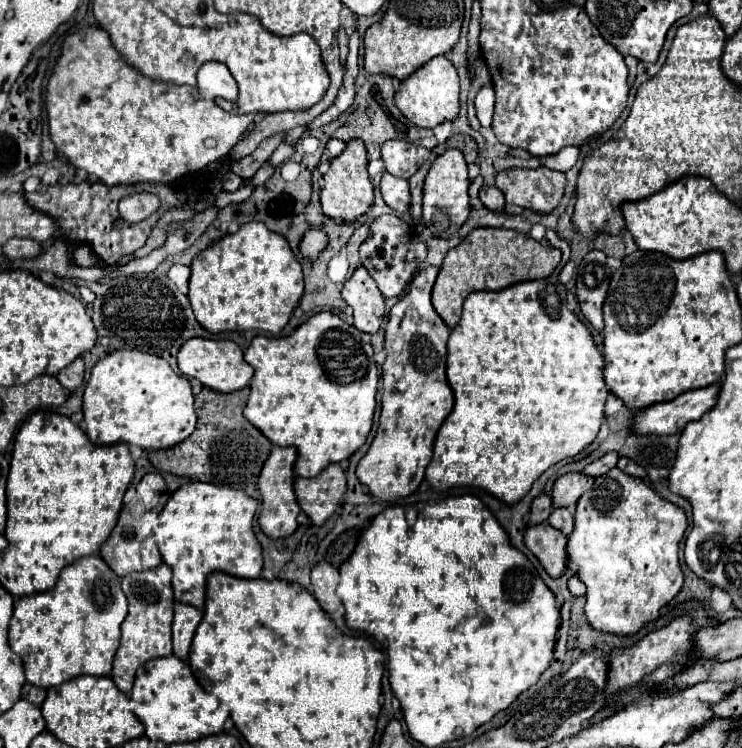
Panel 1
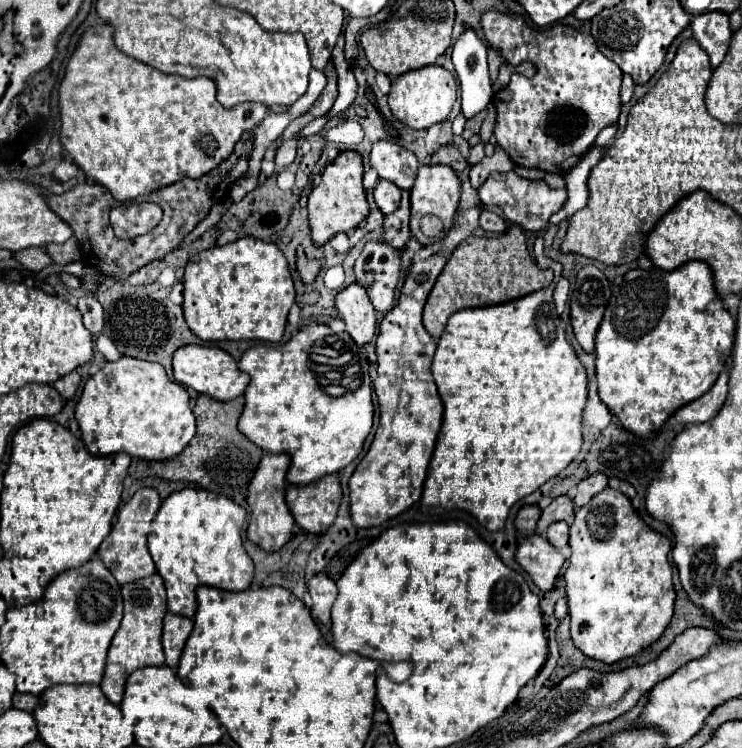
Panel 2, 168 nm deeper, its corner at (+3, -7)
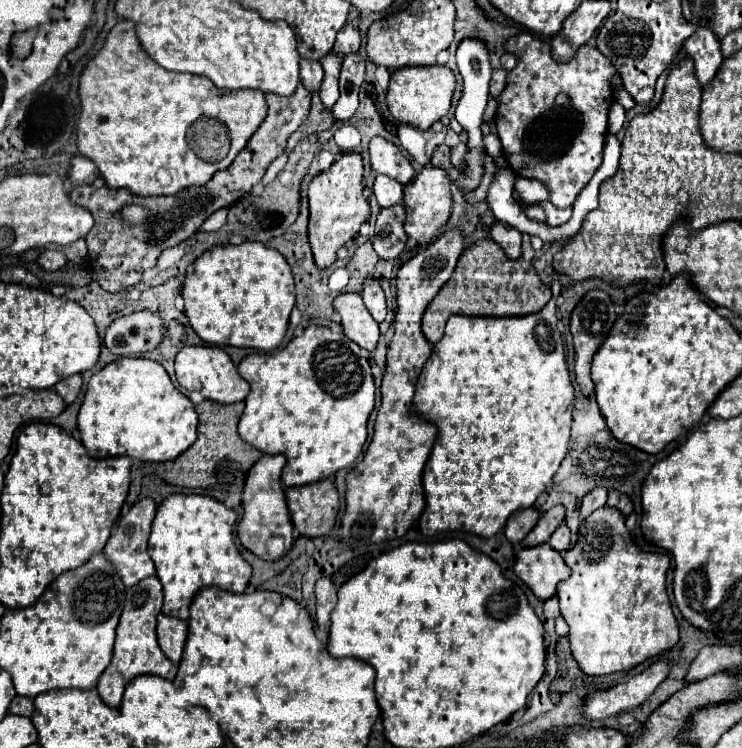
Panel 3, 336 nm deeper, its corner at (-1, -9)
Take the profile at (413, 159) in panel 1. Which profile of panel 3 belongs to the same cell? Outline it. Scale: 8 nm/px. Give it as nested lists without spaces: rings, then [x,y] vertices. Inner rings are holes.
[[[372,137],[368,151],[370,151],[370,165],[376,173],[388,175],[400,181],[402,185],[406,185],[412,179],[414,169],[410,161],[402,155],[402,151],[394,143],[386,141],[384,137]]]

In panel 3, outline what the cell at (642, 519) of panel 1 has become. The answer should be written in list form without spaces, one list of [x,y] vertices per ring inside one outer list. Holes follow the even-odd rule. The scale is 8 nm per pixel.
[[[602,507],[582,521],[576,545],[564,553],[564,561],[572,575],[562,581],[556,589],[560,601],[560,613],[568,623],[568,641],[572,657],[576,659],[580,671],[586,675],[610,675],[618,671],[628,671],[646,659],[668,653],[678,643],[678,623],[674,619],[668,593],[666,593],[666,573],[670,567],[668,555],[642,553],[630,539],[624,515],[618,509]]]

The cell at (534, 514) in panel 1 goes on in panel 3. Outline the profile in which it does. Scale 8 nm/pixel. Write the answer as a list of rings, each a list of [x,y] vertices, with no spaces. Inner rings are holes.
[[[534,507],[520,509],[520,511],[512,513],[512,517],[508,517],[506,527],[504,527],[506,539],[508,539],[512,545],[520,543],[520,541],[532,531],[532,527],[538,523],[538,519],[540,519],[540,513],[538,513]]]

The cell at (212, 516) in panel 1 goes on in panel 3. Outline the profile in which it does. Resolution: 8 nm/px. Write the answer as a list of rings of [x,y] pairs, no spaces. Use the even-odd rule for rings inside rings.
[[[170,495],[158,505],[148,539],[148,555],[154,561],[156,575],[162,583],[164,615],[188,619],[188,607],[202,587],[244,593],[252,569],[234,545],[232,529],[236,519],[236,511],[206,495]]]

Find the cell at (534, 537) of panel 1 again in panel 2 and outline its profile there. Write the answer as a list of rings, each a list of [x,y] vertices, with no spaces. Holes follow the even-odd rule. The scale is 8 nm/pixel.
[[[530,535],[520,543],[516,561],[530,573],[540,591],[550,591],[554,589],[556,579],[562,571],[564,555],[542,535]]]

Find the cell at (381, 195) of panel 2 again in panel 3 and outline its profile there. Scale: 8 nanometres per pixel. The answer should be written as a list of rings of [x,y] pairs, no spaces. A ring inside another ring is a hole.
[[[376,175],[372,189],[374,189],[376,201],[380,207],[390,207],[390,205],[402,203],[402,195],[404,195],[402,189],[404,187],[386,175]]]

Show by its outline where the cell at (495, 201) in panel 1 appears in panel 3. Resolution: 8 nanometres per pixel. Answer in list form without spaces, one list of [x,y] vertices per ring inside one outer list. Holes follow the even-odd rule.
[[[496,221],[490,227],[490,235],[504,249],[508,259],[520,259],[520,255],[522,255],[522,233],[518,229]]]

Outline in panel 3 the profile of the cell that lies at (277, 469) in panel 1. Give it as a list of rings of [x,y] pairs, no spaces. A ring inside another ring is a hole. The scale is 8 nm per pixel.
[[[262,455],[260,461],[256,461],[256,465],[248,471],[248,477],[244,481],[244,491],[242,491],[242,507],[244,507],[244,515],[238,523],[236,535],[242,543],[242,547],[246,547],[250,553],[254,553],[260,559],[270,559],[270,555],[266,553],[266,535],[270,537],[284,537],[286,541],[286,549],[292,547],[292,521],[290,521],[290,513],[288,513],[288,505],[286,505],[286,497],[284,497],[284,487],[280,483],[280,475],[282,469],[286,465],[286,457],[284,455]]]

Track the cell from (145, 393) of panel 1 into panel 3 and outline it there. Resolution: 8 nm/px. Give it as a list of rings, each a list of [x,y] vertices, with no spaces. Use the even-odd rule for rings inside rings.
[[[120,357],[108,363],[98,373],[94,373],[78,413],[78,429],[82,445],[94,459],[126,455],[138,461],[156,461],[156,463],[170,461],[176,459],[180,453],[184,453],[196,441],[196,425],[198,415],[194,411],[194,403],[172,385],[168,373],[162,369],[160,363],[142,357],[138,359]]]

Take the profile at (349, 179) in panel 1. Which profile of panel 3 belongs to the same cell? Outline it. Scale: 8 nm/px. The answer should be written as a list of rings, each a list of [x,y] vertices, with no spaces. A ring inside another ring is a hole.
[[[342,153],[338,161],[330,165],[330,169],[322,171],[310,181],[308,187],[308,203],[310,203],[310,219],[308,219],[308,241],[314,253],[314,263],[320,269],[330,267],[338,257],[336,251],[352,241],[364,221],[370,217],[368,201],[364,199],[364,183],[362,183],[362,157],[358,153]]]

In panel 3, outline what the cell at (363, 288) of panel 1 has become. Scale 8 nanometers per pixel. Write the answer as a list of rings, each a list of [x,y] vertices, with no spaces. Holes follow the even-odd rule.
[[[342,293],[334,299],[334,309],[342,315],[342,331],[348,339],[366,351],[378,343],[378,323],[368,313],[360,293]]]

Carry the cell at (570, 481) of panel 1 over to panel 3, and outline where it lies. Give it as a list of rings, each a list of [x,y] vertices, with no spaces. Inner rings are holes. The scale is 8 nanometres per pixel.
[[[556,505],[550,511],[546,511],[540,517],[540,521],[536,523],[536,527],[528,533],[528,537],[524,537],[522,547],[536,547],[540,543],[546,543],[550,539],[550,535],[556,531],[556,527],[564,523],[564,515],[566,515],[566,511],[562,505]]]

